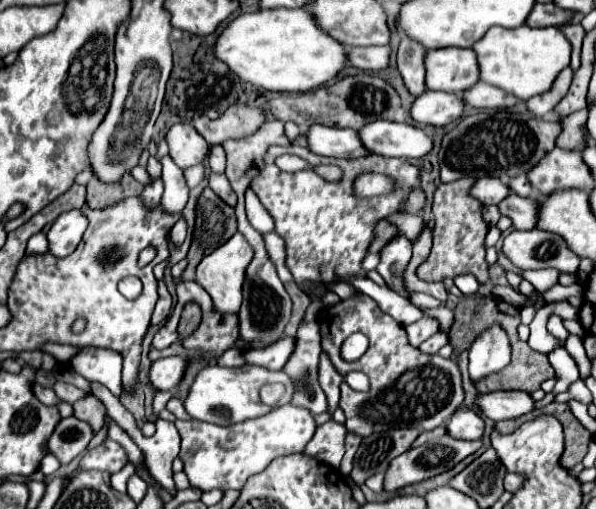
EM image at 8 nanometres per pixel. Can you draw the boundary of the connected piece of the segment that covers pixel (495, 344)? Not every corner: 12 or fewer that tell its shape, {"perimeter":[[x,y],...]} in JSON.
{"perimeter":[[500,327],[470,347],[470,377],[478,381],[510,363]]}

